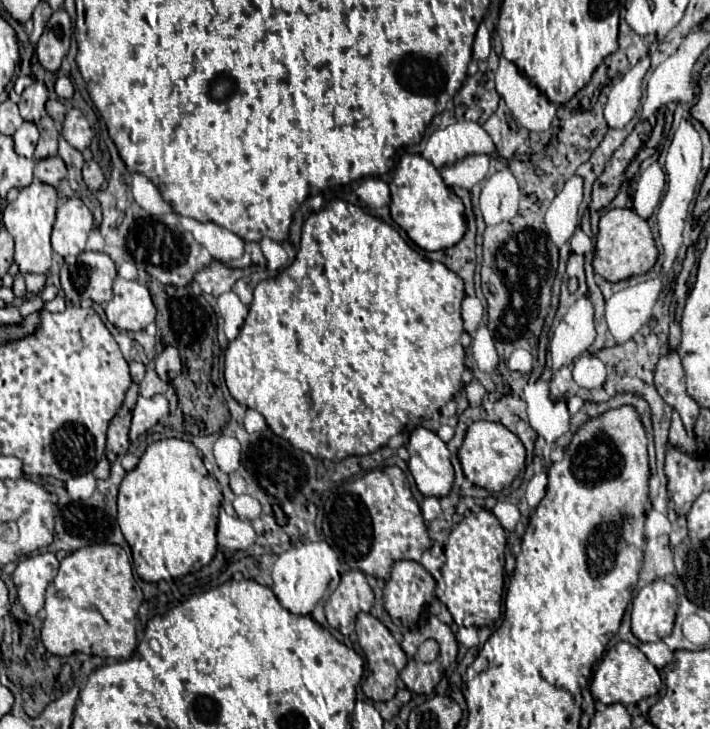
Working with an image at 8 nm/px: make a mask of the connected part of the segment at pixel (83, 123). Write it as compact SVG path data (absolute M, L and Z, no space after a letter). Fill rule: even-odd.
M77 108L67 112L61 132L63 132L63 138L79 152L91 144L91 126L89 126L87 118L81 114L81 110L77 110Z

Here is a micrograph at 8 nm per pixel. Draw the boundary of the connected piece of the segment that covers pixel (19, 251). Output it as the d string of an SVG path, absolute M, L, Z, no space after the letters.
M37 178L19 192L17 200L11 202L3 210L3 224L9 230L9 234L15 240L15 254L13 260L19 266L19 272L23 274L47 274L53 258L53 248L51 248L51 228L55 222L55 210L57 210L57 190L49 184L39 182Z

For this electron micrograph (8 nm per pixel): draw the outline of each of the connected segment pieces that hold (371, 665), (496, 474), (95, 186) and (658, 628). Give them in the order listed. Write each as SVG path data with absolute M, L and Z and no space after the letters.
M357 614L357 642L367 658L367 668L369 675L365 675L362 682L362 690L373 702L387 702L395 696L397 692L397 678L401 668L407 664L407 656L401 650L401 646L397 644L397 640L391 636L391 632L371 614Z
M475 422L469 426L463 446L458 452L459 462L464 475L475 486L481 486L491 492L499 492L507 488L525 466L525 448L521 440L509 432L503 424L497 422Z
M95 160L85 162L85 166L83 166L83 180L85 180L85 184L87 184L87 188L91 192L97 192L101 188L105 178L103 178L103 172L101 172L101 168L99 168L99 164Z
M655 580L633 598L631 632L641 642L659 642L669 636L675 624L677 592L671 584Z

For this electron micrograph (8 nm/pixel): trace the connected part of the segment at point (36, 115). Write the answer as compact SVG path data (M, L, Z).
M41 80L25 88L19 100L19 112L23 120L37 122L41 118L41 112L45 110L45 102L47 102L47 86Z

